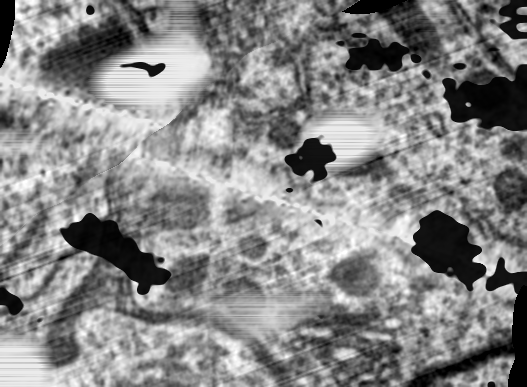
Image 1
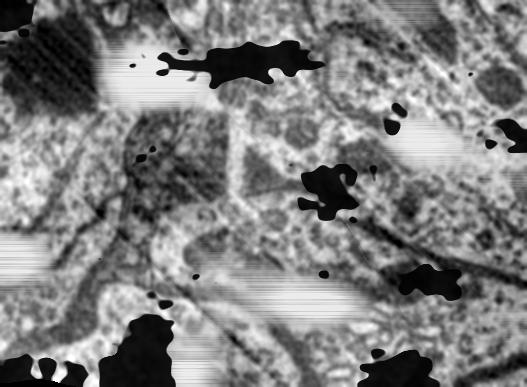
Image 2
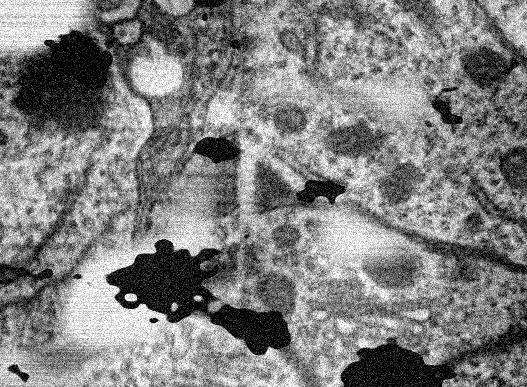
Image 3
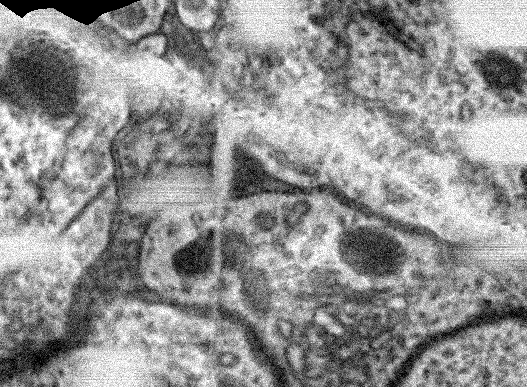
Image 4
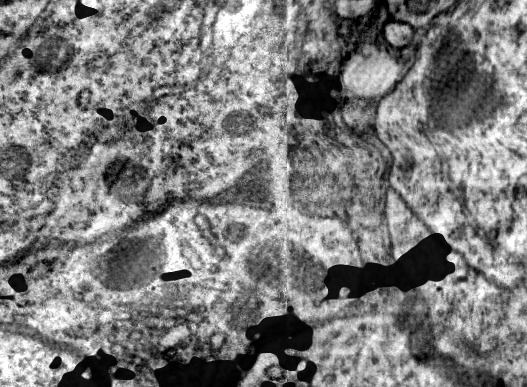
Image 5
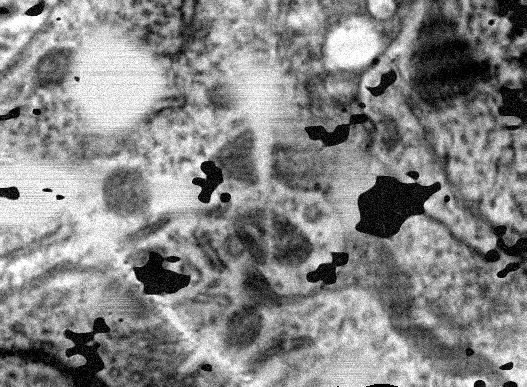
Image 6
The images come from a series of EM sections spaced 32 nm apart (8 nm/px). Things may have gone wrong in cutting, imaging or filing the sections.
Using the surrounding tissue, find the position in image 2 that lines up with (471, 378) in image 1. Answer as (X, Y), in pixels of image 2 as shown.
(512, 385)

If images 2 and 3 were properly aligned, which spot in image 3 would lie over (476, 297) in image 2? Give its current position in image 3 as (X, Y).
(465, 280)

